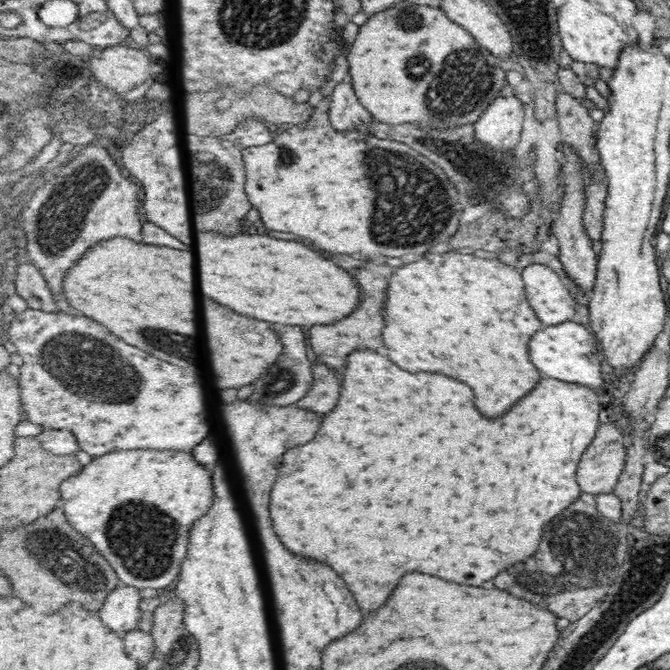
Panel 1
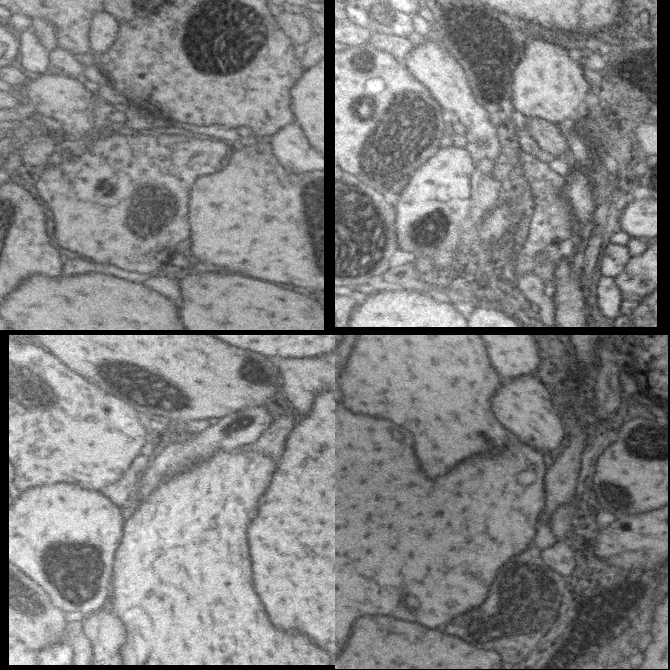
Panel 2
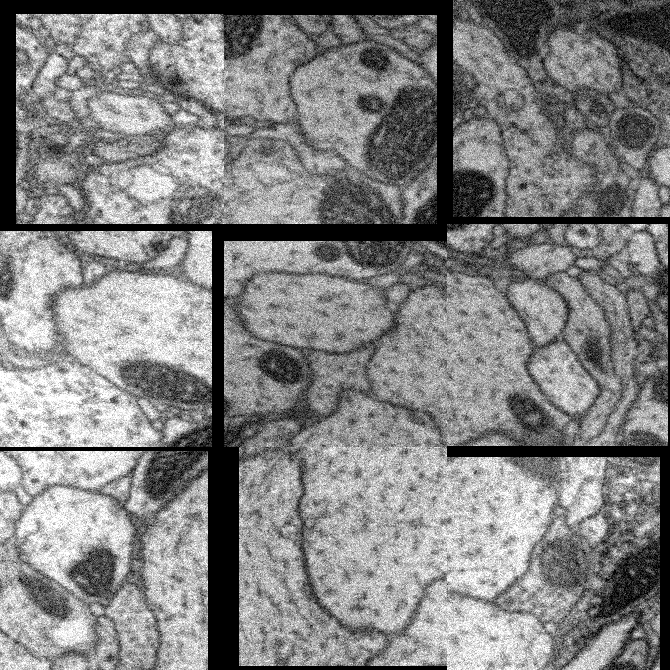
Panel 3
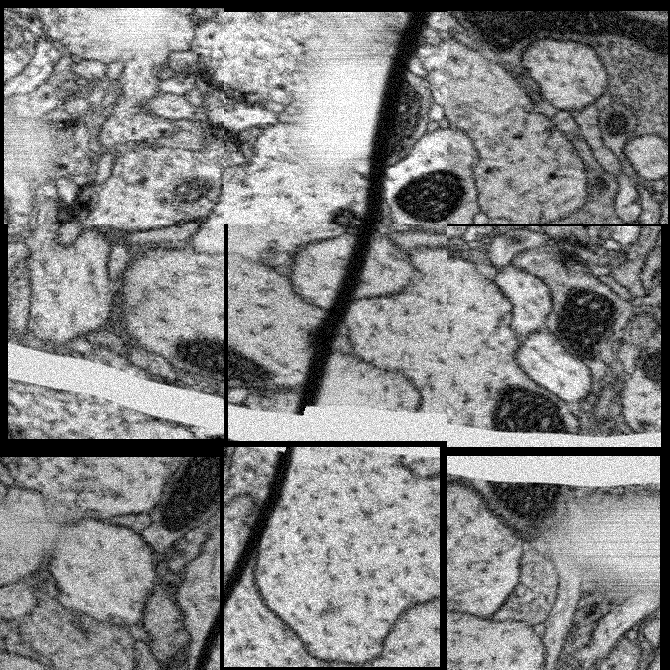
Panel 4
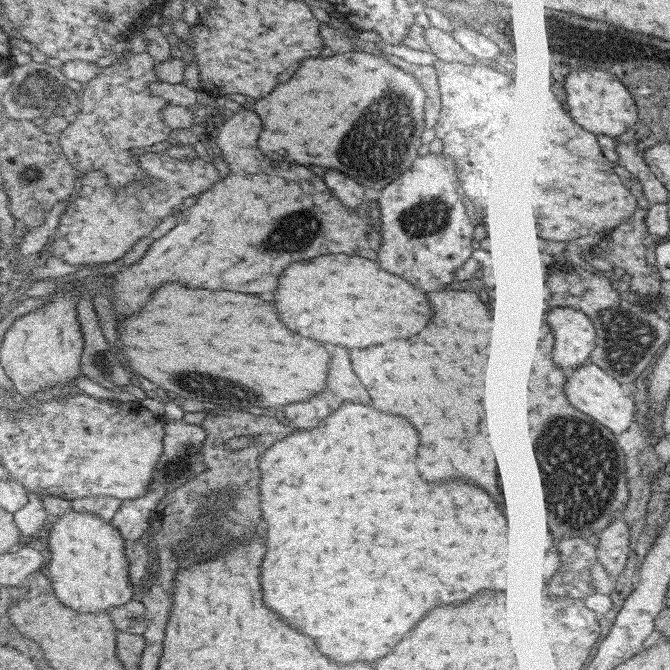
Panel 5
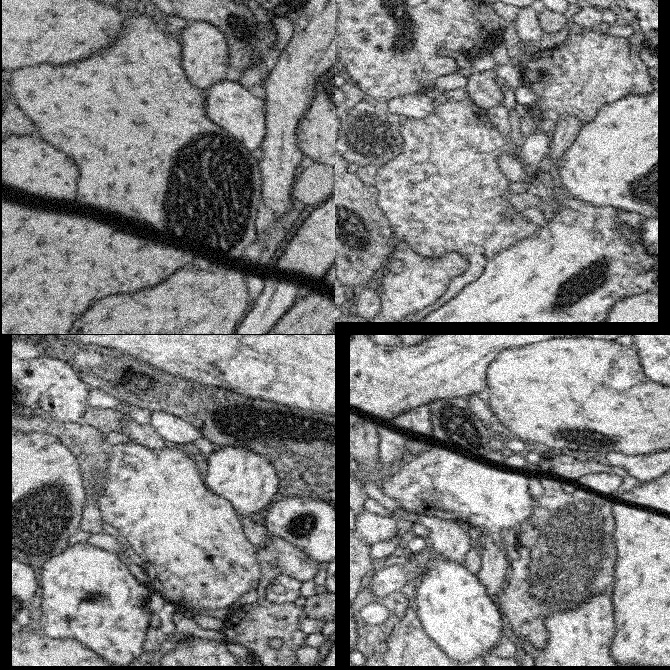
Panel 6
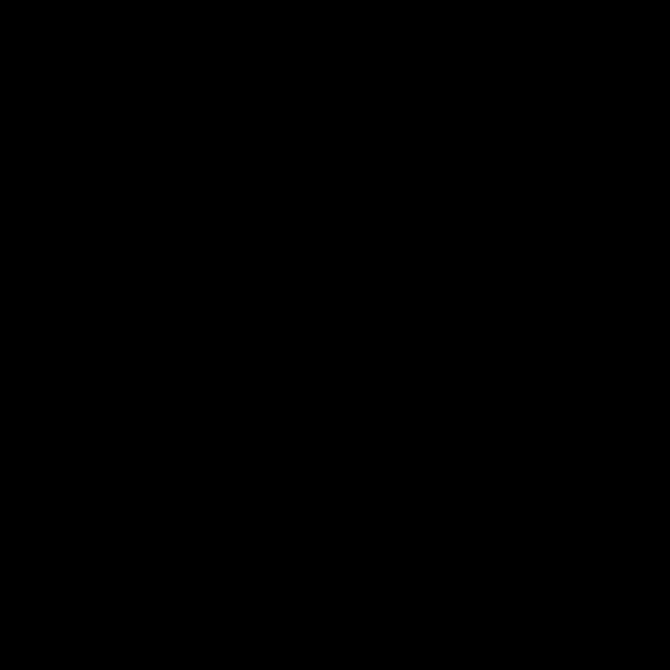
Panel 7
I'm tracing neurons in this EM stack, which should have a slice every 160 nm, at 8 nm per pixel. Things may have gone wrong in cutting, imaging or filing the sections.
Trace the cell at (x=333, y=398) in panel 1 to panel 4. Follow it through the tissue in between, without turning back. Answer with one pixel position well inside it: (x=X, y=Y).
(x=259, y=464)

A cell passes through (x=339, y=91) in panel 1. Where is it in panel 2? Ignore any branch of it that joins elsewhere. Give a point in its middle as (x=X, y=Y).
(x=293, y=149)

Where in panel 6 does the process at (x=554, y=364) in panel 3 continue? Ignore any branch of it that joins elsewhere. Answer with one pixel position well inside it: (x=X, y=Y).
(x=230, y=104)

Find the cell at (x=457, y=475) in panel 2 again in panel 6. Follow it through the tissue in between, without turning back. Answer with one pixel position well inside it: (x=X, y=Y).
(x=30, y=234)

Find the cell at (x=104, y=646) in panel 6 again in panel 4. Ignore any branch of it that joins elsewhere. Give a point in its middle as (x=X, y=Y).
(x=435, y=196)

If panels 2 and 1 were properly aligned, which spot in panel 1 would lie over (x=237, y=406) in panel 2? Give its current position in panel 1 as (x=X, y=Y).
(x=262, y=381)

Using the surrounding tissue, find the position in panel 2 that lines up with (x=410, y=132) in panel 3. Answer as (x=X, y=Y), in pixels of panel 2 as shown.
(x=395, y=148)

